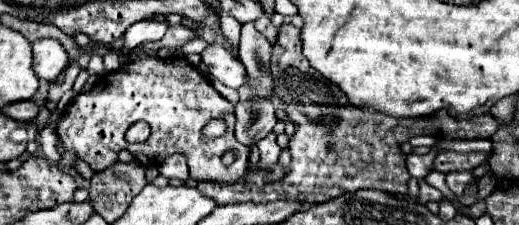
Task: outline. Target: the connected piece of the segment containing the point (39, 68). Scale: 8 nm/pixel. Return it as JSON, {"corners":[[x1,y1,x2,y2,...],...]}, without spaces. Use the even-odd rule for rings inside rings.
{"corners":[[44,38,44,40,32,42,32,54,34,54,36,76,48,82,56,82,56,78,68,66,68,54,58,40]]}

